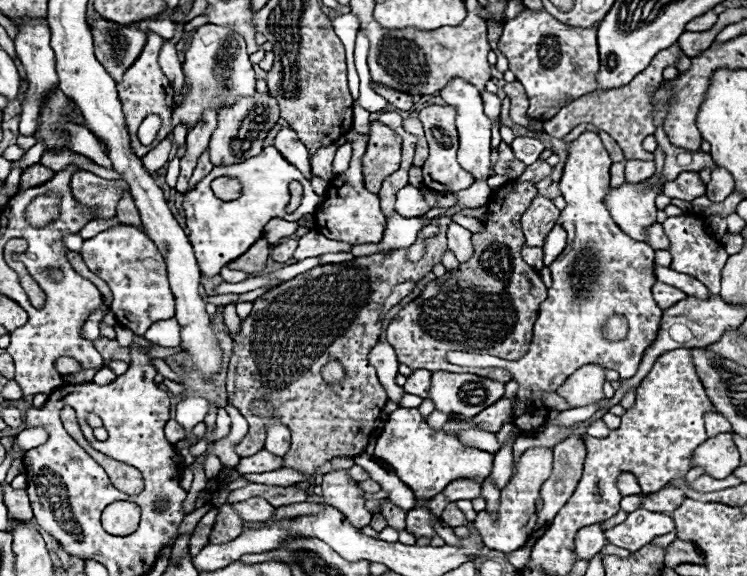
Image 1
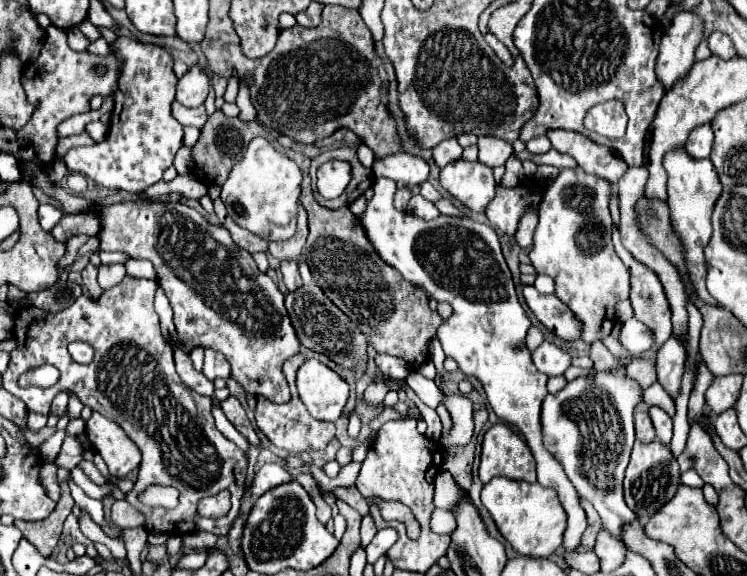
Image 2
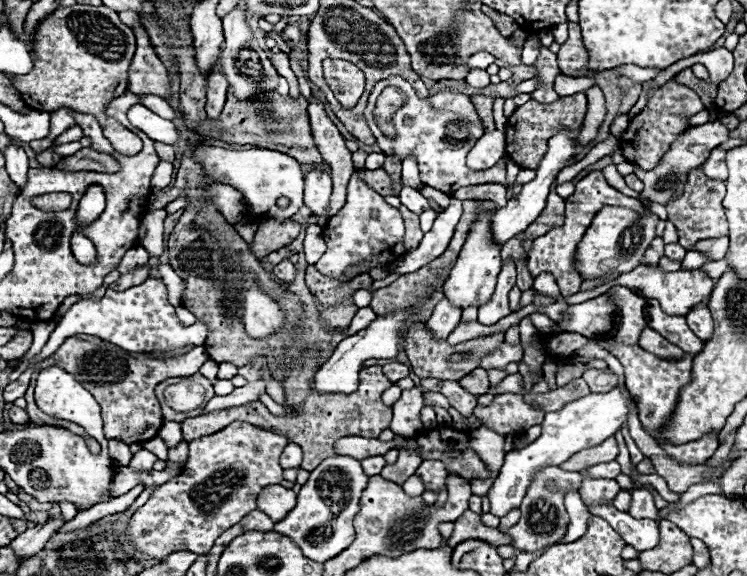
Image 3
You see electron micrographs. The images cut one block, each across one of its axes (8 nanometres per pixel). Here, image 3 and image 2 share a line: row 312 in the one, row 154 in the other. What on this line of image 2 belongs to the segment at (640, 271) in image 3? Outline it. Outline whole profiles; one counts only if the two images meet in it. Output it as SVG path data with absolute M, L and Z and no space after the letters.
M672 150L664 158L664 168L668 172L668 208L672 226L678 234L678 240L684 250L684 262L690 272L690 280L696 288L696 294L704 302L712 302L712 296L706 290L706 262L704 248L712 238L712 208L720 198L722 184L710 160L694 160L686 150Z

